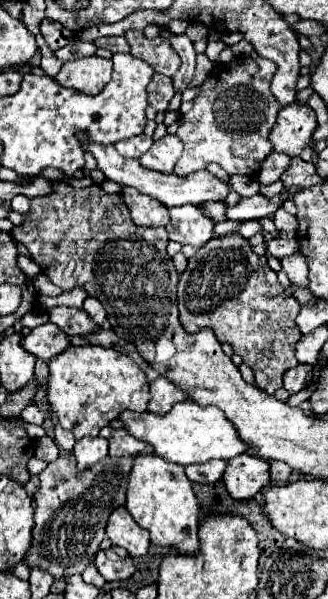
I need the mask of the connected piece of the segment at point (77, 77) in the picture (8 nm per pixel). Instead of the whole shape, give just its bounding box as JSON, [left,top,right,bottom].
[55,56,113,96]

